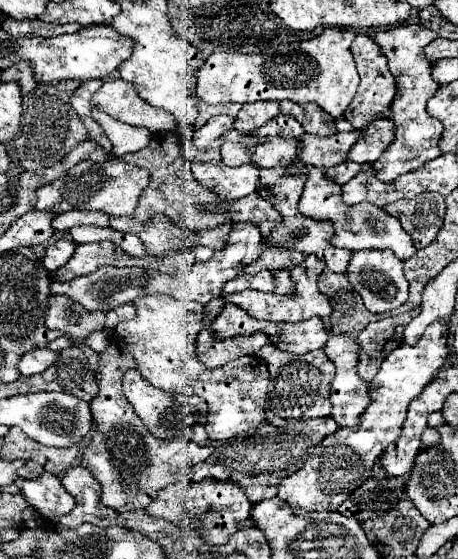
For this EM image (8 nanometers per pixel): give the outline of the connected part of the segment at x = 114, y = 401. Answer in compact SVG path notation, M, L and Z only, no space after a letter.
M105 327L103 333L109 337L109 345L105 347L105 351L99 353L99 395L91 401L95 433L81 455L81 465L87 467L93 473L93 477L101 483L101 503L115 509L117 513L127 513L135 509L145 509L163 487L187 479L189 469L205 461L215 449L211 445L201 447L185 437L157 439L149 433L149 429L135 415L131 403L125 399L121 391L121 379L125 371L135 369L137 363L133 363L133 355L125 351L125 341L119 339L115 329Z

